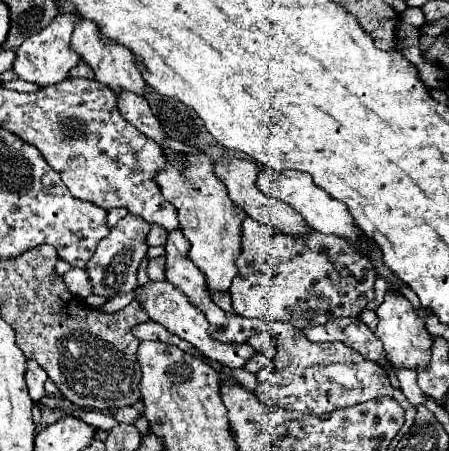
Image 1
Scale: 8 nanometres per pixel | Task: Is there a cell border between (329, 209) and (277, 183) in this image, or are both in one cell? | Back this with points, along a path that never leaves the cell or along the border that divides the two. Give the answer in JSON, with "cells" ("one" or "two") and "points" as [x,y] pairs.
{"cells":"one","points":[[302,193]]}

